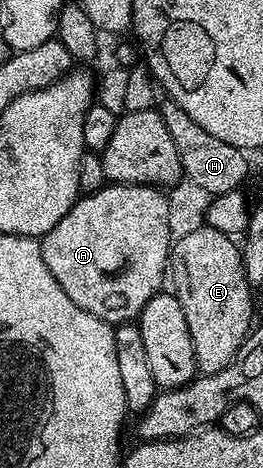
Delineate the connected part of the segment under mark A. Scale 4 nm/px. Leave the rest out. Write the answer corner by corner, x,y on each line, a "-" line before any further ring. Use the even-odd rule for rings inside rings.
107,183
100,190
79,195
68,214
41,237
44,266
48,266
52,278
60,282
64,294
68,294
80,310
96,314
96,318
111,326
137,321
147,302
163,287
172,241
168,224
169,199
161,190
153,183

